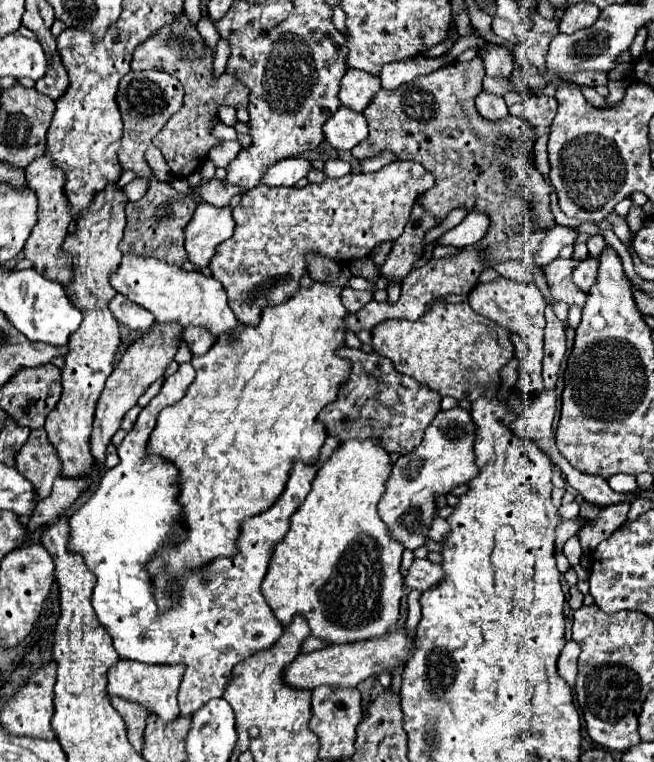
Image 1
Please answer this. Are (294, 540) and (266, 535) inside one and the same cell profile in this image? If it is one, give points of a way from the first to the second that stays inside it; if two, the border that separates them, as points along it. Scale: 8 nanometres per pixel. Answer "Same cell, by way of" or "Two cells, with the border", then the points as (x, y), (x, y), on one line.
Two cells, with the border (261, 590), (274, 548), (286, 536), (292, 514), (298, 511), (298, 508), (302, 505), (311, 489)

